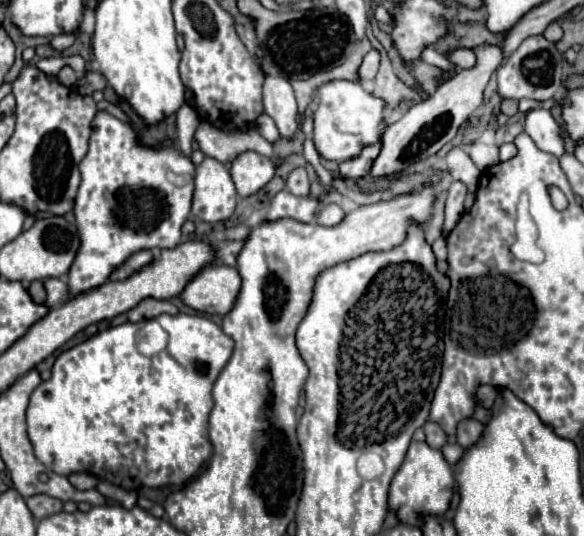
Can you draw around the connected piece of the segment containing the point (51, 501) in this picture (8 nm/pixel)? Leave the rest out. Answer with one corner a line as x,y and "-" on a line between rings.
37,494
37,496
27,498
27,508
31,510
31,514
33,514
35,520
43,520
43,518
47,518
51,514
61,512
63,502
57,500
57,498
45,496
45,494

